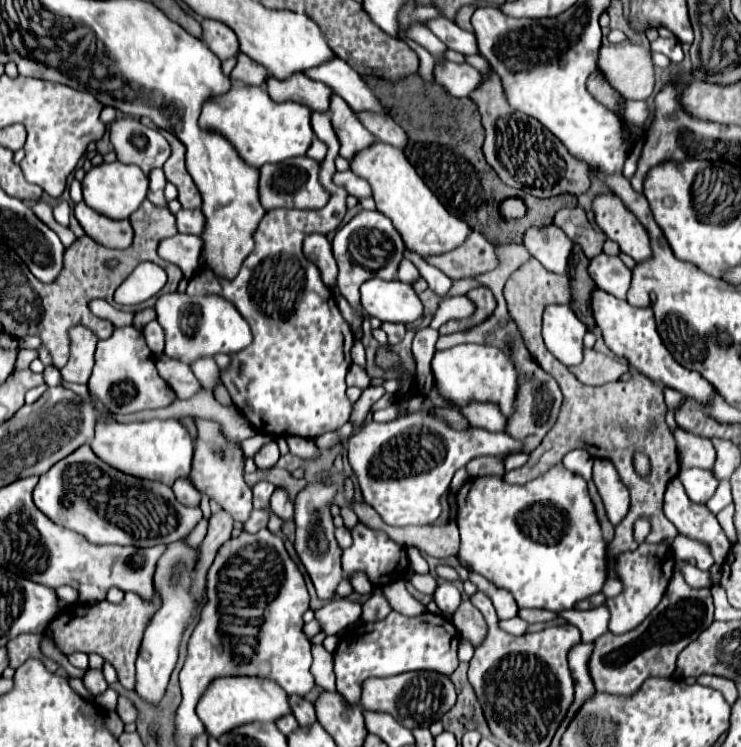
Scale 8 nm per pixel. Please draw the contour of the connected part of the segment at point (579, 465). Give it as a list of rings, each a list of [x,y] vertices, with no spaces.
[[[572,450],[570,454],[566,454],[566,460],[562,462],[566,468],[570,468],[572,472],[580,474],[584,480],[592,478],[592,456],[586,450]]]

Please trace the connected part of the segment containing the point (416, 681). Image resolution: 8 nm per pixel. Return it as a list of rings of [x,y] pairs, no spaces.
[[[418,670],[418,672],[404,672],[390,678],[368,678],[362,686],[362,706],[366,710],[388,712],[398,718],[406,728],[428,728],[436,720],[440,720],[446,712],[452,710],[456,702],[456,690],[448,676]]]

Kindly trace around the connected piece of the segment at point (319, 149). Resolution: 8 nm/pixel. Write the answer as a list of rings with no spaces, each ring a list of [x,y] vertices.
[[[314,138],[314,142],[312,142],[310,150],[306,152],[306,156],[310,156],[310,158],[314,158],[314,160],[322,162],[322,160],[324,160],[324,156],[326,156],[326,152],[328,152],[328,146],[326,146],[322,140]]]

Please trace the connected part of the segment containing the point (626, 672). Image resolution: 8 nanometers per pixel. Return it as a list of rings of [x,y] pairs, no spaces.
[[[674,572],[664,600],[656,610],[634,630],[616,636],[612,632],[602,634],[594,642],[594,652],[590,656],[590,676],[598,692],[632,696],[652,676],[670,678],[676,668],[678,654],[700,636],[714,622],[714,602],[708,588],[692,588],[686,584],[680,572]]]

